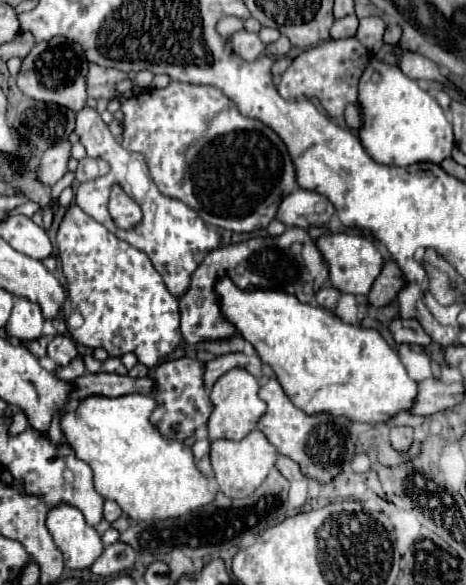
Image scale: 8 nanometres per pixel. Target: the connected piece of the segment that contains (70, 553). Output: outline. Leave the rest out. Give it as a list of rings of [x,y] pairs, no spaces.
[[[57,505],[49,509],[47,529],[63,553],[65,567],[69,569],[89,569],[105,549],[99,533],[89,527],[83,513],[71,505]]]

